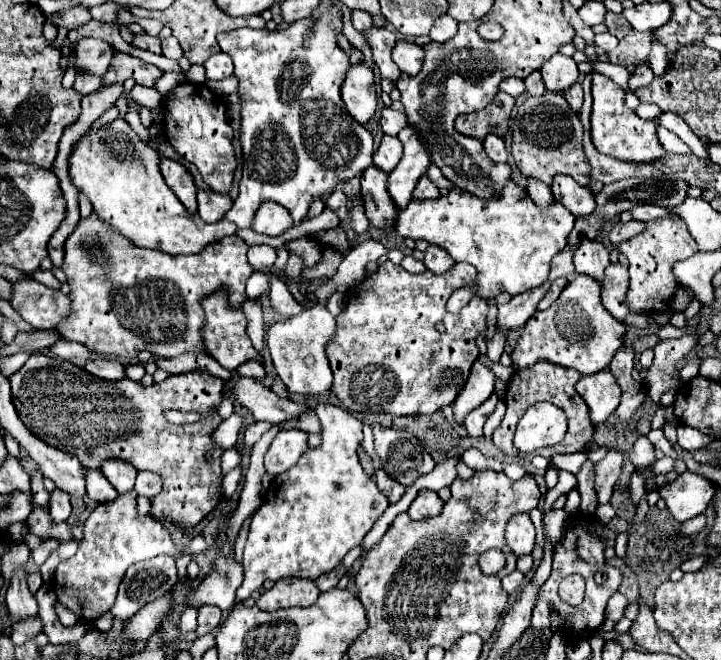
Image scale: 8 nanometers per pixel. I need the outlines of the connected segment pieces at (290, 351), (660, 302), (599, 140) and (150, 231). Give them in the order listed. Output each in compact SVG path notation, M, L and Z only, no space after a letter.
M319 301L315 307L277 323L289 325L271 325L267 329L267 347L273 357L273 367L289 391L299 395L319 395L329 391L333 385L333 373L325 357L325 345L335 331L335 317Z
M677 215L659 217L649 221L645 231L631 237L627 243L617 245L629 259L629 289L625 305L629 311L645 311L645 313L665 313L671 307L671 301L679 289L677 277L673 273L673 265L677 261L687 259L695 251L695 239L689 235L687 225Z
M593 73L593 109L591 109L591 141L603 155L631 161L631 163L653 163L665 157L665 149L657 139L659 117L647 121L625 105L625 91L601 73Z
M115 119L99 133L87 133L73 149L69 159L69 175L75 187L85 193L95 213L121 235L127 235L139 247L165 251L169 255L199 253L215 239L235 233L235 225L227 219L205 223L191 215L175 193L167 187L159 171L159 153L125 127L125 119Z

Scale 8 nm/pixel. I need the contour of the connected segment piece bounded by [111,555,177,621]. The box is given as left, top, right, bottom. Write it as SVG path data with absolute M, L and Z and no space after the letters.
M159 555L141 563L135 563L127 569L117 599L111 607L111 613L127 621L131 619L143 605L163 597L177 583L175 559L169 555Z

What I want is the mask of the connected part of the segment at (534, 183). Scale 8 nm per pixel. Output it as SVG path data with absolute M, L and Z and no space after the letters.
M527 177L527 193L531 195L531 199L535 199L535 203L539 203L539 207L547 207L547 203L553 203L555 199L551 199L551 191L549 185L545 185L539 179Z

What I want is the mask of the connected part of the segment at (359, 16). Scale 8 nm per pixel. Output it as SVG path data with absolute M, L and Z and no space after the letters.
M353 9L353 11L351 11L351 21L353 21L353 27L355 27L359 33L367 31L367 29L373 25L371 15L369 15L367 11L361 11L361 9Z

